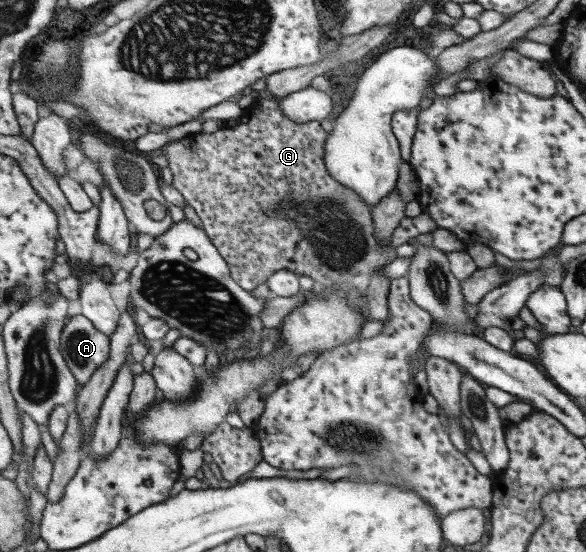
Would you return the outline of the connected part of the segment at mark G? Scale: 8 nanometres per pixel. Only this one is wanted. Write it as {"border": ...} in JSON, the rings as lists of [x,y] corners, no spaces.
{"border":[[[262,95],[253,106],[243,112],[234,128],[225,127],[213,134],[199,133],[191,137],[169,142],[168,145],[165,144],[163,146],[162,155],[167,158],[172,171],[171,183],[185,196],[189,205],[195,209],[197,215],[202,220],[202,227],[214,241],[222,256],[227,260],[234,280],[239,282],[239,285],[242,285],[243,289],[249,292],[253,291],[261,283],[266,283],[275,273],[288,270],[299,275],[306,275],[312,278],[316,285],[319,283],[319,286],[322,287],[337,285],[338,288],[346,291],[349,297],[349,305],[353,306],[358,312],[361,312],[368,321],[384,320],[390,317],[389,297],[390,289],[392,288],[392,279],[387,277],[387,275],[383,275],[381,270],[397,259],[397,247],[399,245],[409,244],[410,240],[417,237],[417,235],[430,233],[430,231],[436,230],[439,227],[421,210],[419,215],[415,217],[403,217],[401,223],[399,223],[399,227],[395,229],[394,234],[391,236],[390,244],[382,246],[376,233],[374,208],[354,189],[343,185],[337,178],[334,178],[330,174],[330,169],[327,167],[326,162],[327,137],[329,137],[329,133],[323,129],[323,125],[319,121],[311,121],[305,124],[293,122],[290,117],[287,117],[283,113],[279,98]]]}

